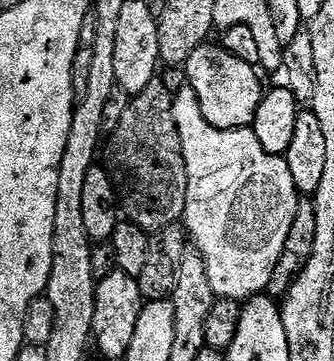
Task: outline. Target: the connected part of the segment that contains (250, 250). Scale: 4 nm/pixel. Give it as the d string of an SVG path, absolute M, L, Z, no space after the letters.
M190 88L176 89L173 94L173 120L177 120L177 132L181 136L181 148L185 156L185 168L187 169L187 199L185 200L185 212L182 221L193 243L194 249L203 258L205 272L209 278L209 288L219 300L250 300L262 295L267 289L269 280L273 280L273 268L277 268L277 256L281 256L281 248L285 248L285 240L289 236L289 228L293 228L293 220L297 216L297 208L301 201L299 189L293 184L293 176L289 172L289 164L286 157L277 154L267 154L265 148L261 148L261 140L257 140L254 129L218 130L206 120L199 107L197 96Z

